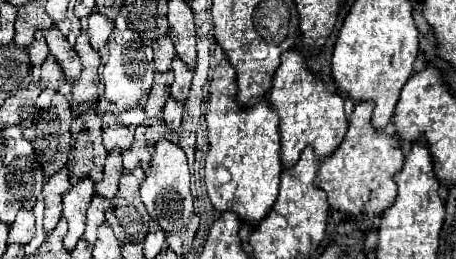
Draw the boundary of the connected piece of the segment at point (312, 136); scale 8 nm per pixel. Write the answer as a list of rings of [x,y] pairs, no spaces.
[[[295,50],[283,52],[281,64],[273,76],[273,88],[269,92],[269,104],[277,110],[279,116],[279,134],[281,134],[281,164],[291,168],[305,146],[313,146],[315,156],[329,158],[335,148],[339,148],[345,132],[347,120],[343,112],[343,98],[339,94],[327,92],[325,84],[319,82],[309,70],[303,56]]]

